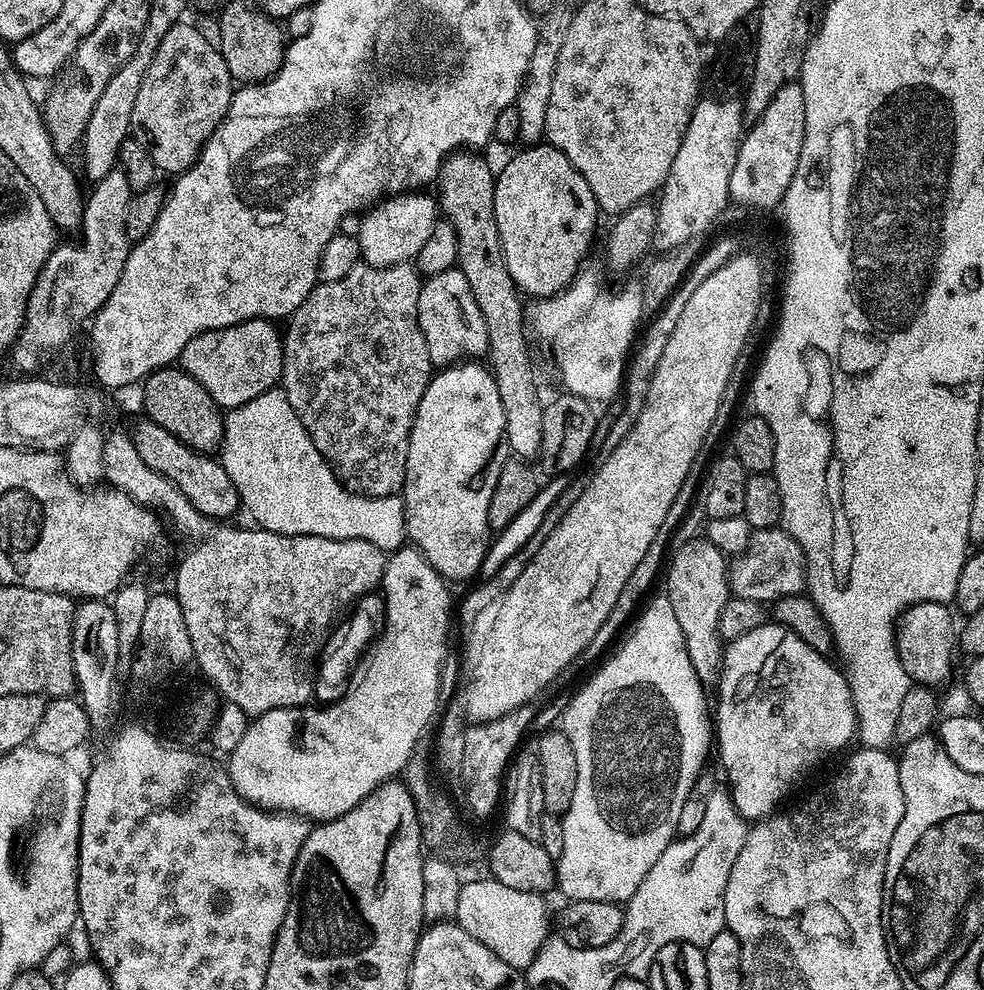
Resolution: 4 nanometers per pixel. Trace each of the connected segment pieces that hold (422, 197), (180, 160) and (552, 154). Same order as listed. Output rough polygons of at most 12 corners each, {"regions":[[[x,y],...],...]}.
{"regions":[[[424,190],[392,194],[359,217],[363,263],[415,261],[438,219]],[[192,24],[162,38],[131,135],[179,174],[224,122],[234,81]],[[553,144],[495,177],[494,218],[528,220],[504,255],[555,296],[596,236],[596,199]]]}

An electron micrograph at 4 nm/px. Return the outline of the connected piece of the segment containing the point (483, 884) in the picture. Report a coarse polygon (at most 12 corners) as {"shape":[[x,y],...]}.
{"shape":[[461,883],[455,923],[526,970],[548,932],[539,892]]}

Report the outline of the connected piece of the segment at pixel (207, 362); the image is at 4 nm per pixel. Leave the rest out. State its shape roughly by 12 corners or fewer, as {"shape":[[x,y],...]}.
{"shape":[[271,320],[203,332],[178,361],[217,408],[277,387]]}

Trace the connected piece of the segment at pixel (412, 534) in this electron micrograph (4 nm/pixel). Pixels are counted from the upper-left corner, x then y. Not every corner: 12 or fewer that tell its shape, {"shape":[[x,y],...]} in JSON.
{"shape":[[492,369],[418,402],[407,539],[449,582],[490,552],[506,414]]}

